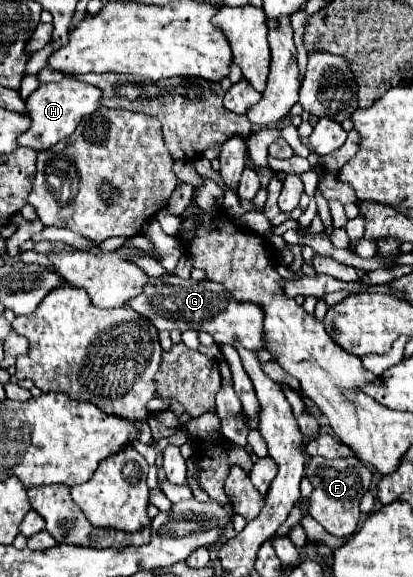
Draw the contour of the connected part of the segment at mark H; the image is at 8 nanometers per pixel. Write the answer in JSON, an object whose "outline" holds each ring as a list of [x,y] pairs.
{"outline":[[[63,77],[59,83],[41,83],[29,97],[27,97],[27,107],[25,113],[31,117],[31,127],[19,135],[17,145],[29,147],[35,151],[47,151],[47,147],[53,147],[71,131],[75,131],[77,123],[85,117],[91,115],[101,107],[101,89],[95,85],[83,83],[75,77]]]}

